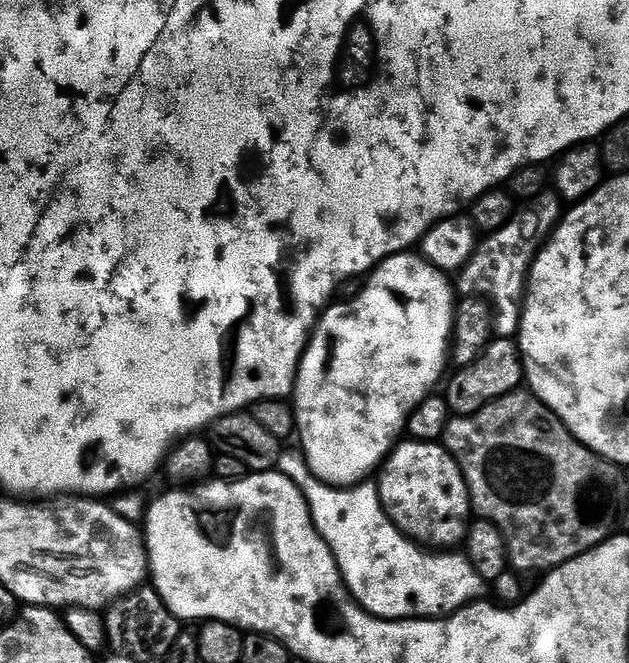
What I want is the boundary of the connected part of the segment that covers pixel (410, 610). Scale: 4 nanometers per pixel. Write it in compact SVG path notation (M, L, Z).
M281 453L278 463L278 471L289 476L306 498L313 525L330 546L352 599L370 615L392 620L443 618L473 603L486 588L486 581L474 570L467 555L459 556L456 550L425 550L405 536L388 517L375 483L328 484L312 473L307 459L299 453Z

